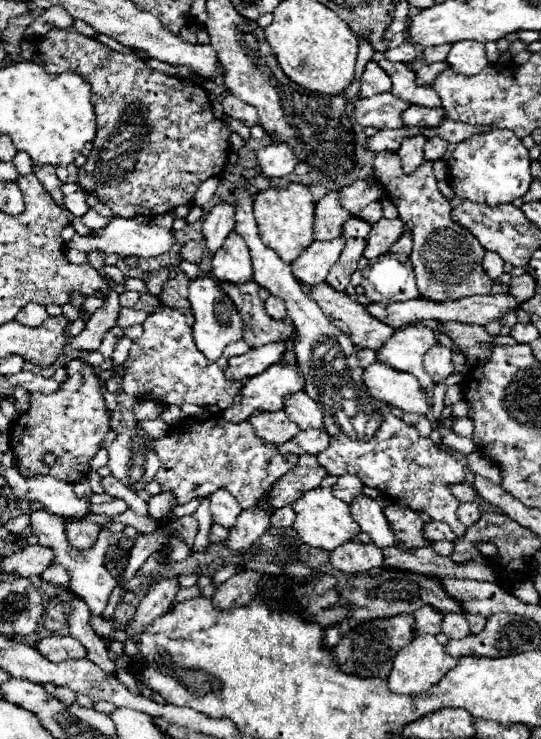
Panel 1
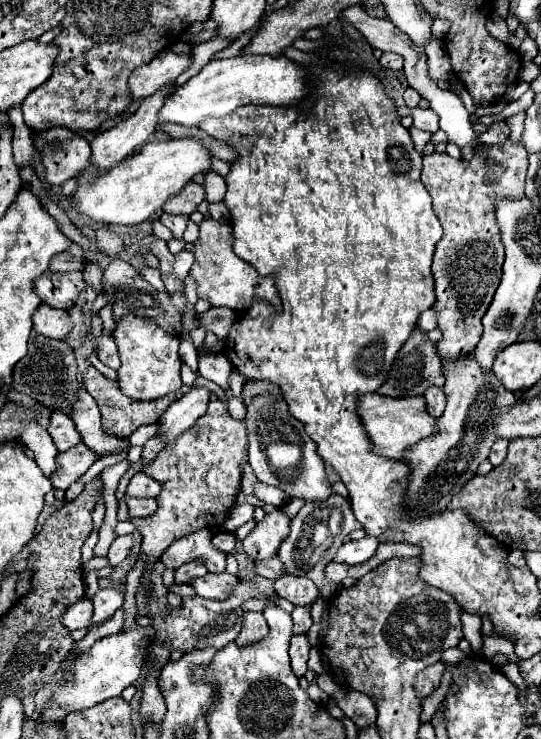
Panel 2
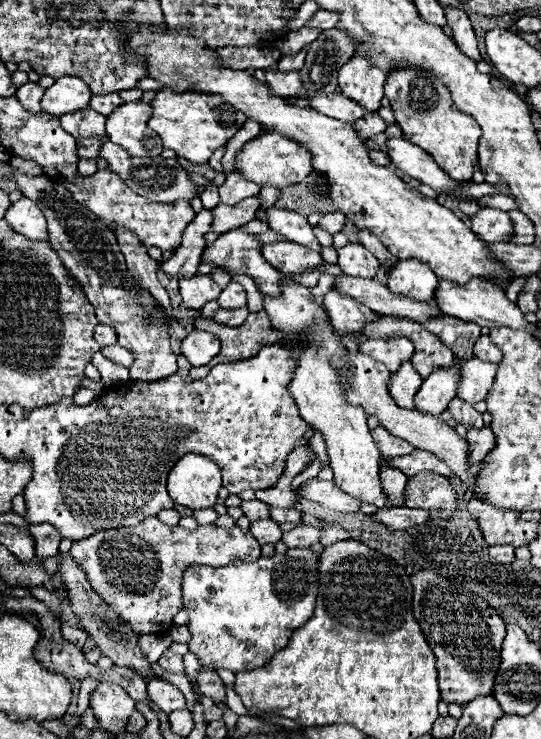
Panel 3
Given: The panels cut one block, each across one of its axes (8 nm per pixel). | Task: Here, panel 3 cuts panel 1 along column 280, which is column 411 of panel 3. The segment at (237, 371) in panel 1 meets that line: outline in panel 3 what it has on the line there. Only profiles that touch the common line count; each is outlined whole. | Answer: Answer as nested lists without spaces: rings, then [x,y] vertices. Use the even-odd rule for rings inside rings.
[[[390,338],[390,340],[366,340],[360,344],[360,352],[380,360],[388,366],[390,372],[396,372],[402,362],[410,360],[414,354],[414,344],[408,338]]]

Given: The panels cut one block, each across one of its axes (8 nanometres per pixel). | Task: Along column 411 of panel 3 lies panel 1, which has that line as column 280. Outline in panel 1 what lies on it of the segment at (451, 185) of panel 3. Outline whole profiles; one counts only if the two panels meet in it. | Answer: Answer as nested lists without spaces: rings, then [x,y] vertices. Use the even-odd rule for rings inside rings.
[[[276,142],[258,150],[258,162],[264,176],[288,176],[294,172],[298,158],[290,144]]]

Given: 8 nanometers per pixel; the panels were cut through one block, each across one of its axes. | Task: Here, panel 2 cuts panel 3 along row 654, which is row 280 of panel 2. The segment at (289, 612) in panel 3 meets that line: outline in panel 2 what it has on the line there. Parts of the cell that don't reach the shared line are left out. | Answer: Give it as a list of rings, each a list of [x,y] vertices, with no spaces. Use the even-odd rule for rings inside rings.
[[[204,218],[200,224],[200,238],[192,244],[192,254],[196,262],[190,268],[192,278],[198,284],[198,296],[208,300],[212,306],[226,306],[234,312],[244,312],[250,308],[254,296],[268,300],[272,306],[280,306],[280,296],[274,286],[274,278],[262,278],[256,268],[238,258],[232,250],[232,226],[228,222],[216,222],[212,218]]]

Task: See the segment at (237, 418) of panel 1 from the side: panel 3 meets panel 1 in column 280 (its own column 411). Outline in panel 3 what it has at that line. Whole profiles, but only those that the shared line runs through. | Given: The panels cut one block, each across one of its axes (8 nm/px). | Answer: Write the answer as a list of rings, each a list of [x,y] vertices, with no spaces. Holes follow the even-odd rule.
[[[404,362],[396,372],[390,374],[388,392],[398,406],[414,410],[414,396],[416,396],[420,384],[422,384],[420,374],[412,368],[410,362]]]

